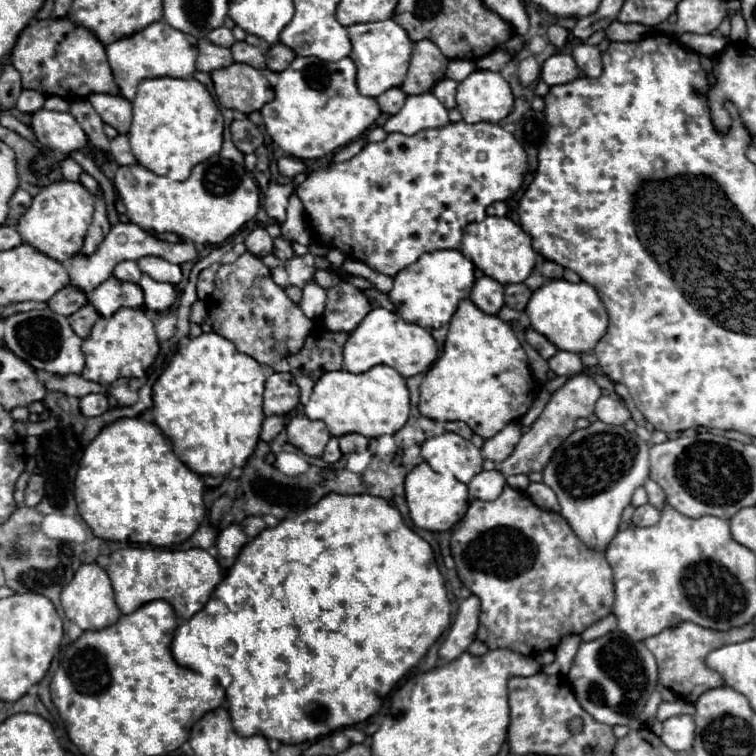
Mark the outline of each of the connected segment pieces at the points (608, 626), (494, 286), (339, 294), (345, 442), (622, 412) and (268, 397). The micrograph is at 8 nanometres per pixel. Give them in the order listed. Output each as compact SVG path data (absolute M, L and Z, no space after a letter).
M609 614L609 616L593 622L589 628L585 628L585 630L581 632L581 638L583 638L585 642L595 640L595 638L601 638L601 636L609 634L611 630L615 630L615 626L617 626L617 618L615 618L615 614Z
M481 276L473 290L471 290L471 300L475 302L475 306L479 306L483 312L487 314L497 314L501 310L501 306L505 304L503 300L503 284L495 282L493 278Z
M339 282L327 290L323 322L333 332L353 332L355 326L359 326L359 322L369 314L369 310L369 300L361 290L349 282Z
M345 434L339 438L339 444L341 444L341 452L343 454L349 454L349 452L363 452L367 450L367 444L369 440L361 434Z
M601 396L595 404L595 416L607 424L625 424L631 418L631 412L623 402L611 396Z
M271 374L265 382L263 412L265 416L289 414L299 404L299 386L295 378L287 374Z

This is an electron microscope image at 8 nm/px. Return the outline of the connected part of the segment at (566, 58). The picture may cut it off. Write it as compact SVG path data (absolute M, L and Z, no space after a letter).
M553 54L551 58L545 60L541 68L541 80L549 86L573 82L575 78L579 78L579 74L581 70L577 68L573 56L569 54Z

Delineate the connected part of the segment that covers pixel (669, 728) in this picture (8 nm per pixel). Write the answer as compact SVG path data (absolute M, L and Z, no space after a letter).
M673 716L663 722L663 742L675 750L689 750L695 738L695 722L693 716Z

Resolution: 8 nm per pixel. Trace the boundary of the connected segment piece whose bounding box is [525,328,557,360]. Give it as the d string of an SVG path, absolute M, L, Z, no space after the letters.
M527 328L527 332L525 332L525 338L527 338L527 342L545 358L545 360L549 360L555 352L557 352L557 348L543 336L543 334L539 334L539 332L535 332L533 328Z

